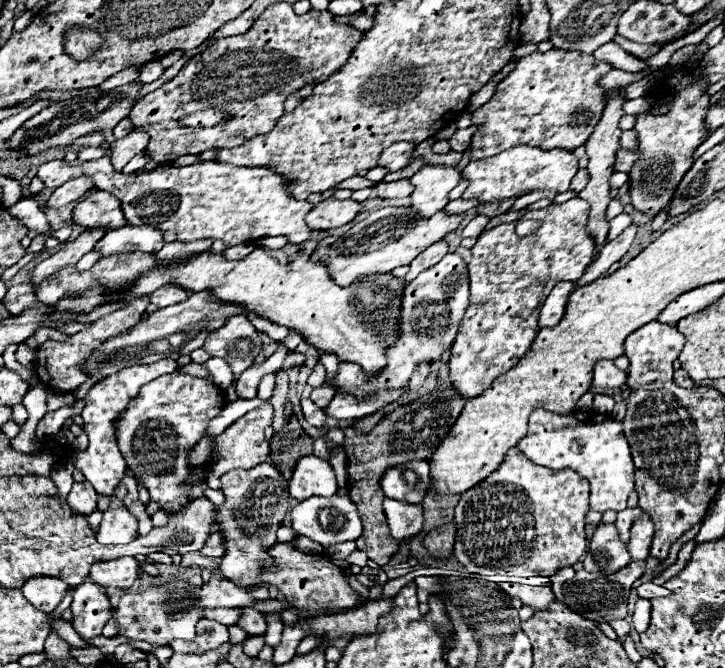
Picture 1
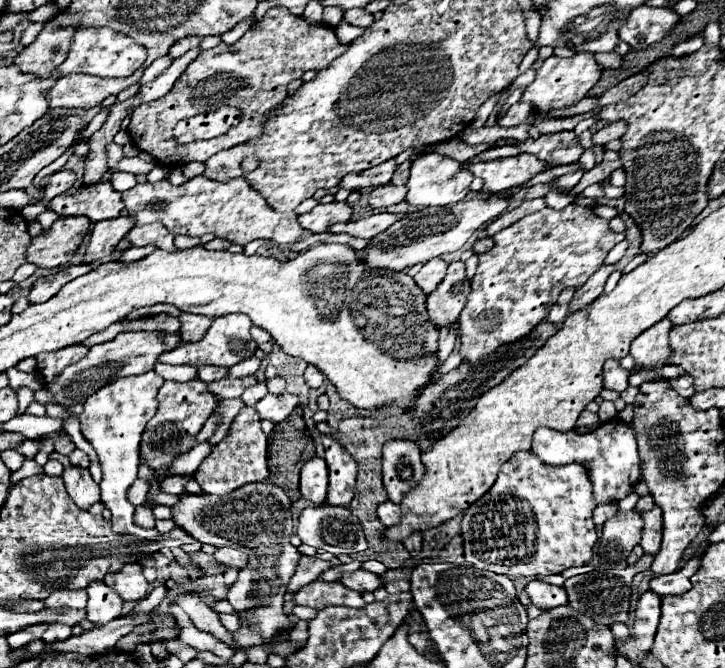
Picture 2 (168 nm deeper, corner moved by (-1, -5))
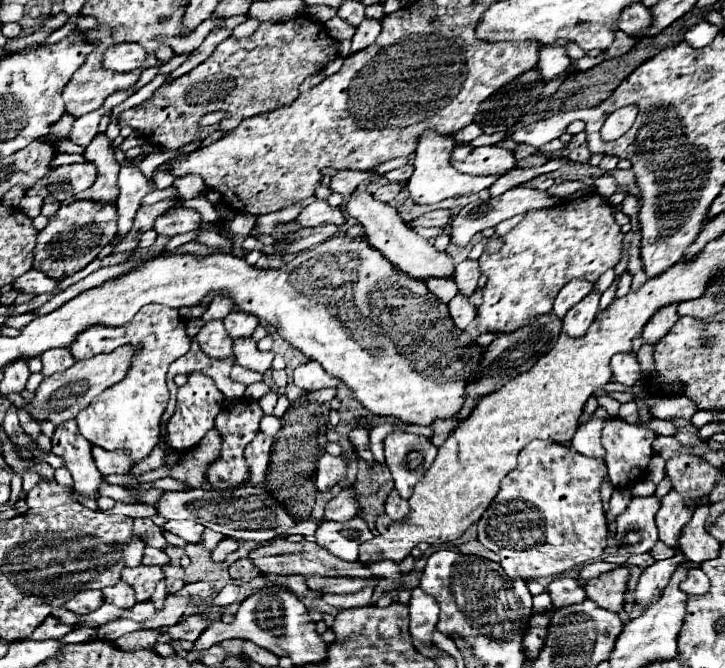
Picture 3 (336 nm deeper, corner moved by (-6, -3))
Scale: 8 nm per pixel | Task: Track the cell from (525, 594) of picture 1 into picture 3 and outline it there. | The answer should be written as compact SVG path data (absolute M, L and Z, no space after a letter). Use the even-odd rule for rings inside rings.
M564 576L554 578L548 584L548 594L552 598L554 608L562 608L562 606L570 606L570 604L578 604L578 602L586 600L582 582L576 582L576 580L564 578Z

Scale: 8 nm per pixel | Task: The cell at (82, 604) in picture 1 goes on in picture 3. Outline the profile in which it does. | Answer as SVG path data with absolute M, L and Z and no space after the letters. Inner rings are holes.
M122 580L118 584L114 584L114 586L104 588L102 594L104 594L104 602L114 604L118 608L132 608L136 604L134 590L126 582L122 582Z

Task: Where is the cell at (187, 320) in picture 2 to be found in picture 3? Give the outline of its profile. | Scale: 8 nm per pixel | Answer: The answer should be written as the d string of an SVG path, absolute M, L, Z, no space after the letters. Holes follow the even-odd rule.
M222 320L206 322L198 330L196 340L198 340L200 348L212 358L226 358L232 354L232 342L230 342L230 336L226 334Z

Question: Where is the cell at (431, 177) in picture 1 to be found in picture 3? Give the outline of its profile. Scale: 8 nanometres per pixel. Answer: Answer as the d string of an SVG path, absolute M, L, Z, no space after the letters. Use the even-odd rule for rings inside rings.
M426 132L420 138L418 148L416 148L416 158L414 158L414 172L412 172L412 178L406 184L410 198L416 204L432 206L432 204L438 204L446 198L476 194L484 188L490 188L490 184L498 180L498 176L468 176L468 174L458 172L450 162L452 146L454 146L452 136L442 136L442 134L436 134L436 132Z

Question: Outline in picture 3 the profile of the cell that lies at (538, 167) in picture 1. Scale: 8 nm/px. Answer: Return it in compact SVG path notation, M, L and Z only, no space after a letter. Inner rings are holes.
M458 146L454 148L454 168L476 176L504 176L512 172L514 154L500 146Z

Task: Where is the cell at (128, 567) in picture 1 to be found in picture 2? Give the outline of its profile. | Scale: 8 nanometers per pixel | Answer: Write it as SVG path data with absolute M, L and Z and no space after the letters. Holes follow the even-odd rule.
M137 562L125 564L121 572L107 574L105 584L115 588L117 594L121 594L125 600L131 600L131 602L139 602L141 598L145 598L149 590L149 582L143 576L143 568Z

